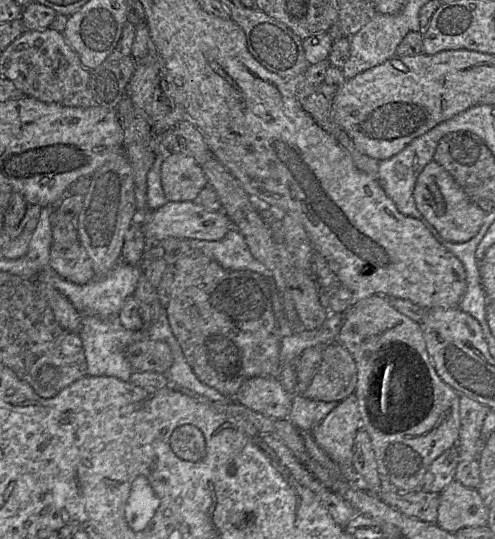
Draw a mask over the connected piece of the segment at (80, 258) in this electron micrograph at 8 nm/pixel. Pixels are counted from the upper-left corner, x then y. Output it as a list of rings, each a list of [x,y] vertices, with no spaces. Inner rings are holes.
[[[79,241],[69,248],[52,243],[49,267],[63,279],[75,284],[87,284],[95,279],[92,261]]]

